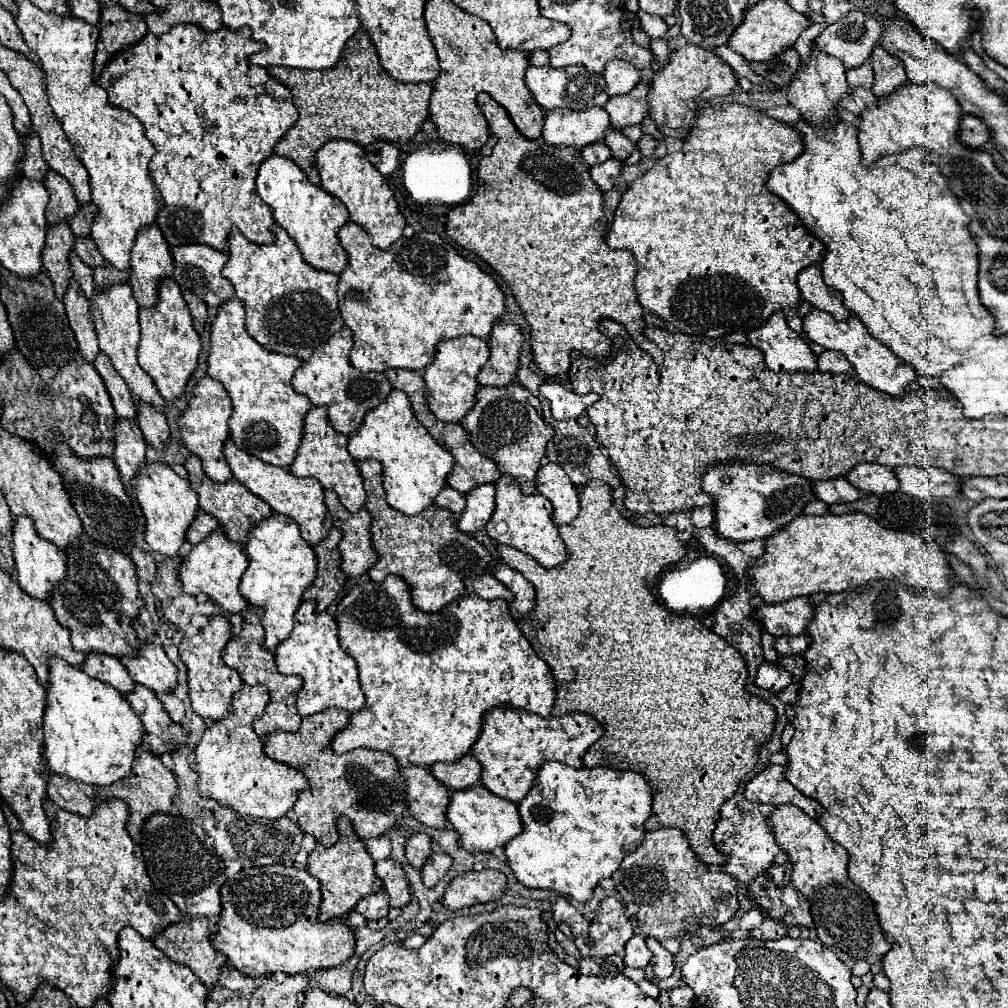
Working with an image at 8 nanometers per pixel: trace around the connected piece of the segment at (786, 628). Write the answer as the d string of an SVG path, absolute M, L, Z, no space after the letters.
M791 598L779 604L763 604L755 608L753 618L761 622L763 630L771 636L797 636L803 634L811 622L813 606L807 598Z

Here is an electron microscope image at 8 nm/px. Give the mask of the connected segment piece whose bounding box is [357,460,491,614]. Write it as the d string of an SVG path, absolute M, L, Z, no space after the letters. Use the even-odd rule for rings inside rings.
M357 460L357 468L363 478L367 492L365 508L371 514L371 542L377 554L377 562L369 568L369 578L383 582L385 576L401 576L409 590L411 602L423 612L439 612L445 604L455 600L463 590L461 574L483 574L489 570L491 554L475 538L459 532L451 512L429 506L419 516L403 516L401 512L391 512L383 500L383 480L379 480L379 462Z

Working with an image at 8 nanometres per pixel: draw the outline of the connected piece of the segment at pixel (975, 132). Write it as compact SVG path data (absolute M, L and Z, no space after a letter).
M961 116L957 138L967 148L979 148L987 142L987 128L983 128L975 116Z

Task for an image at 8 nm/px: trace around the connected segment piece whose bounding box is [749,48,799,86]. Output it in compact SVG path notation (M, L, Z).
M787 48L767 62L755 62L749 66L757 76L773 82L775 86L785 86L791 82L799 68L799 54L795 52L795 48Z

